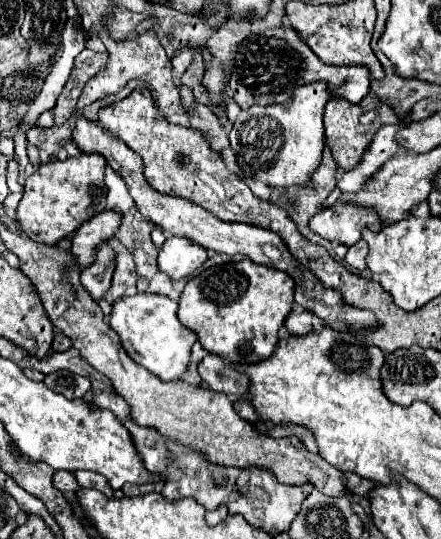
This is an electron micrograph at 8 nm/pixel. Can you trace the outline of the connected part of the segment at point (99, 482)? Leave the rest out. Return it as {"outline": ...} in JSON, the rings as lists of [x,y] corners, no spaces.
{"outline":[[[80,470],[80,472],[76,472],[76,480],[78,480],[78,484],[80,486],[84,486],[84,488],[96,488],[96,490],[100,490],[106,498],[114,498],[114,490],[110,488],[110,484],[106,484],[106,478],[104,476],[100,476],[100,474],[94,474],[94,472],[90,472],[90,470]]]}

